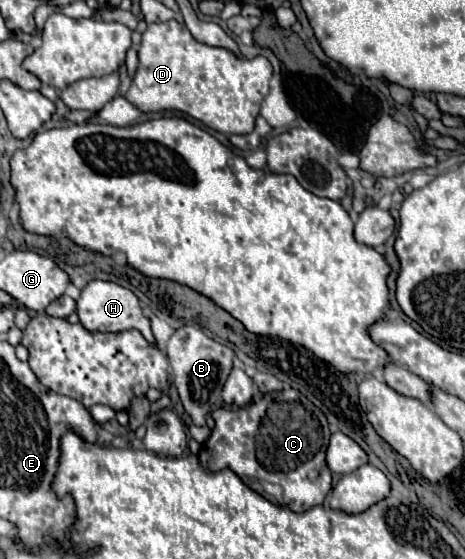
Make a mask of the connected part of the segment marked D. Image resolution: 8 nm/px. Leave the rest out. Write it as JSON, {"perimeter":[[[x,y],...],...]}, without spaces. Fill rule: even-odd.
{"perimeter":[[[178,21],[150,23],[142,33],[138,69],[132,77],[126,99],[144,113],[182,111],[210,129],[246,135],[254,129],[260,103],[268,93],[272,65],[264,57],[238,59],[228,49],[198,43],[186,25]]]}

